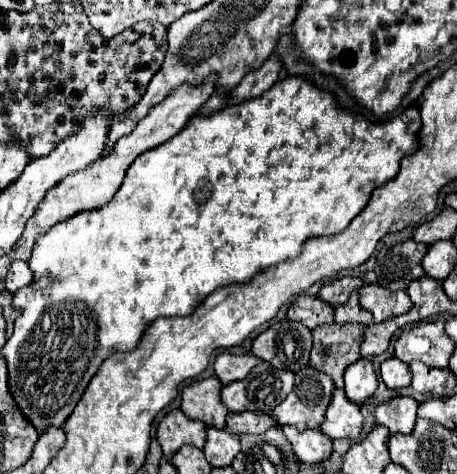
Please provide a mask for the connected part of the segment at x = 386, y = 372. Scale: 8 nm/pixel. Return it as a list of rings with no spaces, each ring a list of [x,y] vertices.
[[[389,358],[379,366],[381,372],[381,380],[385,382],[387,388],[397,390],[397,388],[407,388],[411,384],[411,374],[409,374],[409,366],[403,364],[397,358]]]

